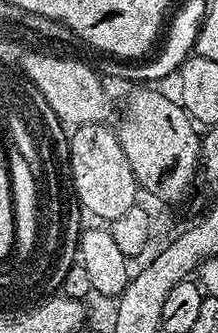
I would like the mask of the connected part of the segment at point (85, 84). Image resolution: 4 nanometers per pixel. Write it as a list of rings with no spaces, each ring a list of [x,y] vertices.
[[[38,53],[21,67],[27,75],[28,83],[44,95],[56,117],[66,125],[83,123],[102,123],[106,115],[106,91],[98,80],[98,75],[86,63],[78,59],[61,59],[58,55]]]

